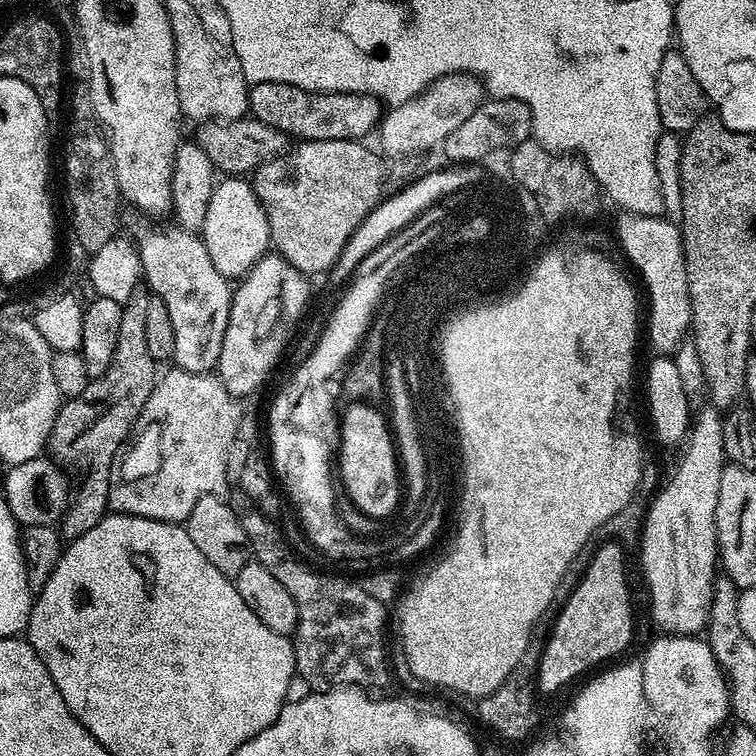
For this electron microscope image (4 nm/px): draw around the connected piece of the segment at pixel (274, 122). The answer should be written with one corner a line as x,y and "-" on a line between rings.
262,82
261,84
253,84
248,90
248,111
255,119
262,121
266,126
277,128
279,132
283,132
289,138
295,138
297,141
305,140
358,140
363,141
364,135
368,131
375,129
382,119
382,105
375,96
368,96
365,92
307,92
298,86
290,86
289,84
275,84
274,82

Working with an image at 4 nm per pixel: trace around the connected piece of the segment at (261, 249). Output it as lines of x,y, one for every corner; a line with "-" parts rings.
224,178
217,183
216,189
210,194
202,239
218,274
229,278
247,276
249,270
266,255
272,239
270,226
266,210
247,179

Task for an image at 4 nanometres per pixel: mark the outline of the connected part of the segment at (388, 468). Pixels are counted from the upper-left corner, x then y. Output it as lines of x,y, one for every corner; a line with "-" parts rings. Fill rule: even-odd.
352,402
349,408
339,417
340,476
344,479
344,488
348,496
368,516
388,516
396,508
400,500
400,484
396,481
398,475
397,447
389,421
379,412
379,407
371,404

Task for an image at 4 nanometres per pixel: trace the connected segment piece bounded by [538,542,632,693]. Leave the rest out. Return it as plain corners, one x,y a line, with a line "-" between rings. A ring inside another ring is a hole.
607,543
608,544
602,545
601,548
589,558
588,565
586,563
583,565
582,571
580,573
580,580
576,584
575,590
572,591
568,600
563,601
563,603
559,605
560,613
558,613
556,616
556,625
553,626
552,633
549,634
548,641
546,641
544,644
544,653
542,653
540,656
540,676
538,672
538,688
541,693
556,692
559,690
559,688
566,687
571,680
578,679
583,672
590,671
595,664
600,664
603,662
603,660
610,660
606,662
615,661
617,659
615,656
618,655
619,652
622,651
623,648
626,647
627,644
632,640
632,596
630,593
628,593
628,568
626,565
624,565
625,549
621,547
619,543

